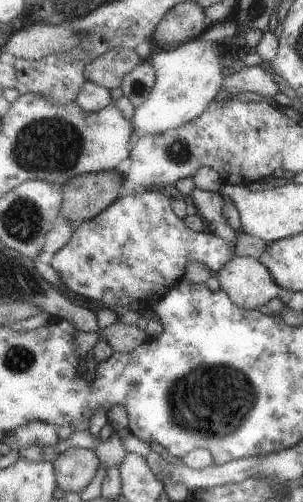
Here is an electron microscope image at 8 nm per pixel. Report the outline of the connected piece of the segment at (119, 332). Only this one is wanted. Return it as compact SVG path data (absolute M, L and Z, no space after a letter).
M118 320L100 330L99 336L108 341L116 352L121 353L131 353L149 339L146 331L137 324L127 325Z

